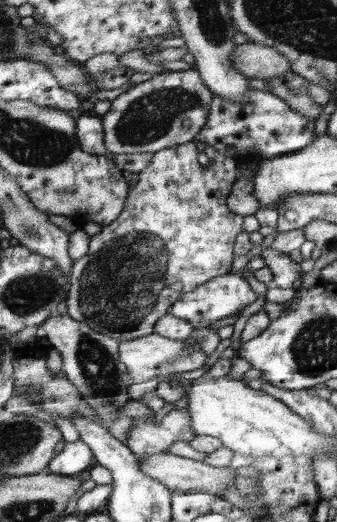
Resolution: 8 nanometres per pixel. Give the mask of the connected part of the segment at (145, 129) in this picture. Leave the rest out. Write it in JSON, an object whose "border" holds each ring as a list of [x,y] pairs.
{"border":[[[196,68],[165,71],[119,94],[103,117],[103,144],[111,154],[157,153],[194,141],[203,130],[214,94]]]}

